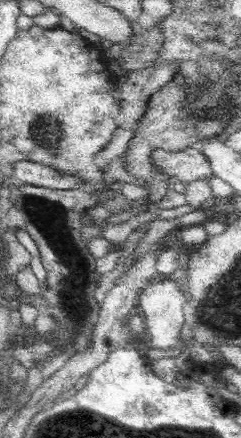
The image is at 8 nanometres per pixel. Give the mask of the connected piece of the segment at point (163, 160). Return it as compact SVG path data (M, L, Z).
M199 142L198 144L189 147L187 151L183 151L181 155L164 155L164 153L155 153L157 164L171 172L171 175L176 175L183 183L190 182L195 178L206 177L211 178L213 168L209 156L205 156L207 143Z

